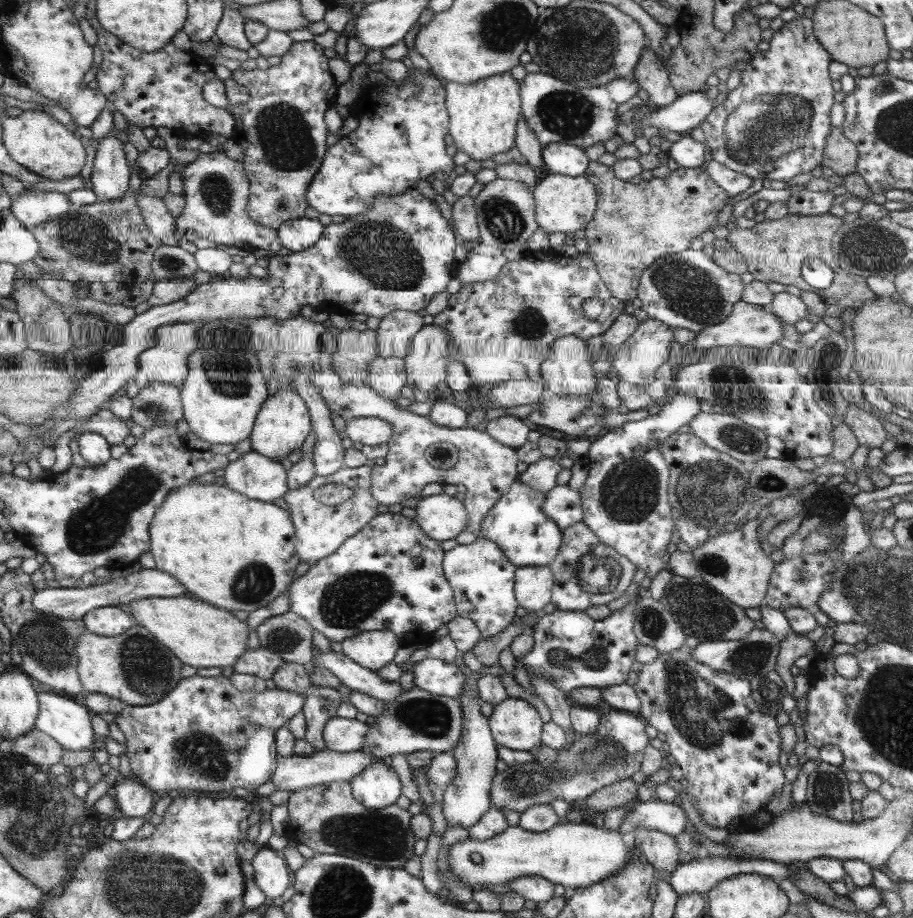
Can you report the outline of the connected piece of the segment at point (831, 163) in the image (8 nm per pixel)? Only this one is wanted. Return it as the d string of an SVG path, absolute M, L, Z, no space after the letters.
M831 127L823 153L823 167L831 169L837 177L855 173L858 164L858 152L855 144L843 135L840 127Z

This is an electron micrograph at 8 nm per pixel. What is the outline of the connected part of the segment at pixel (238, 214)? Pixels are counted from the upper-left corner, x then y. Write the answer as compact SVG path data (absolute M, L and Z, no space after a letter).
M219 151L199 153L193 162L186 164L181 170L185 205L179 217L175 219L177 235L187 230L195 232L197 238L191 242L196 249L223 245L235 246L248 252L261 248L275 254L282 247L278 241L277 231L260 226L246 213L250 182L245 178L245 172L246 170L241 168L241 162Z

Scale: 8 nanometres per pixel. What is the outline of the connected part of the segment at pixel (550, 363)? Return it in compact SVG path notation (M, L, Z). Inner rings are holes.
M575 336L555 339L551 352L541 364L541 379L557 397L596 396L595 378L583 340Z

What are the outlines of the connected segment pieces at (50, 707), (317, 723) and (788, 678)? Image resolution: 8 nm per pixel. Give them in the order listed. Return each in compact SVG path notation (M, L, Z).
M43 692L39 695L40 713L36 727L52 736L65 751L83 751L96 744L95 730L91 724L93 712L81 699Z
M313 685L305 694L305 701L300 710L306 719L304 739L310 743L313 751L324 750L322 728L325 722L336 716L337 707L343 698L335 690Z
M787 634L785 640L780 642L780 650L776 657L774 671L779 675L779 679L783 681L787 695L792 696L794 688L794 678L789 673L789 668L799 656L803 656L807 650L813 648L817 648L817 645L810 642L805 636Z

